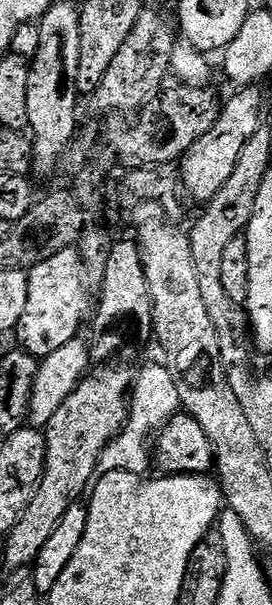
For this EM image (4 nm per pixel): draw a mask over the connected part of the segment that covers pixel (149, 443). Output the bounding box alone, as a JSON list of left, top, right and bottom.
[97,365,182,475]

